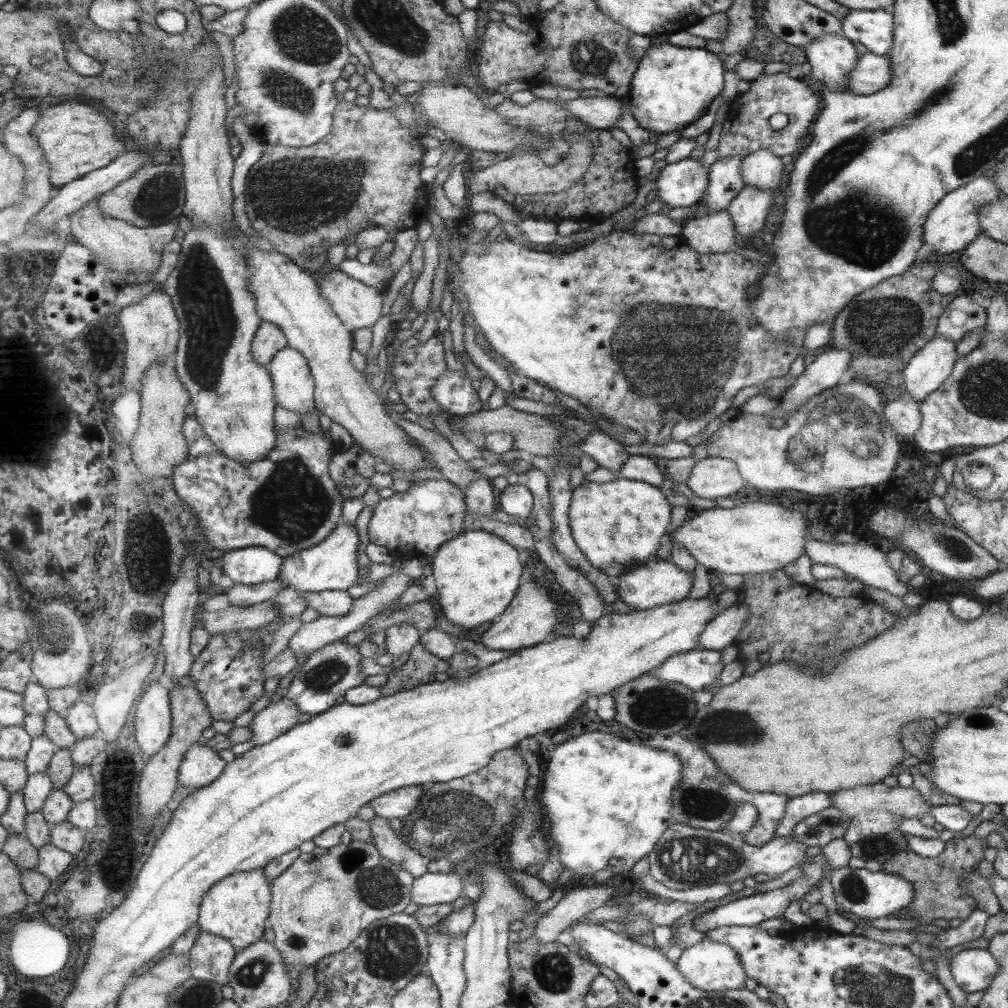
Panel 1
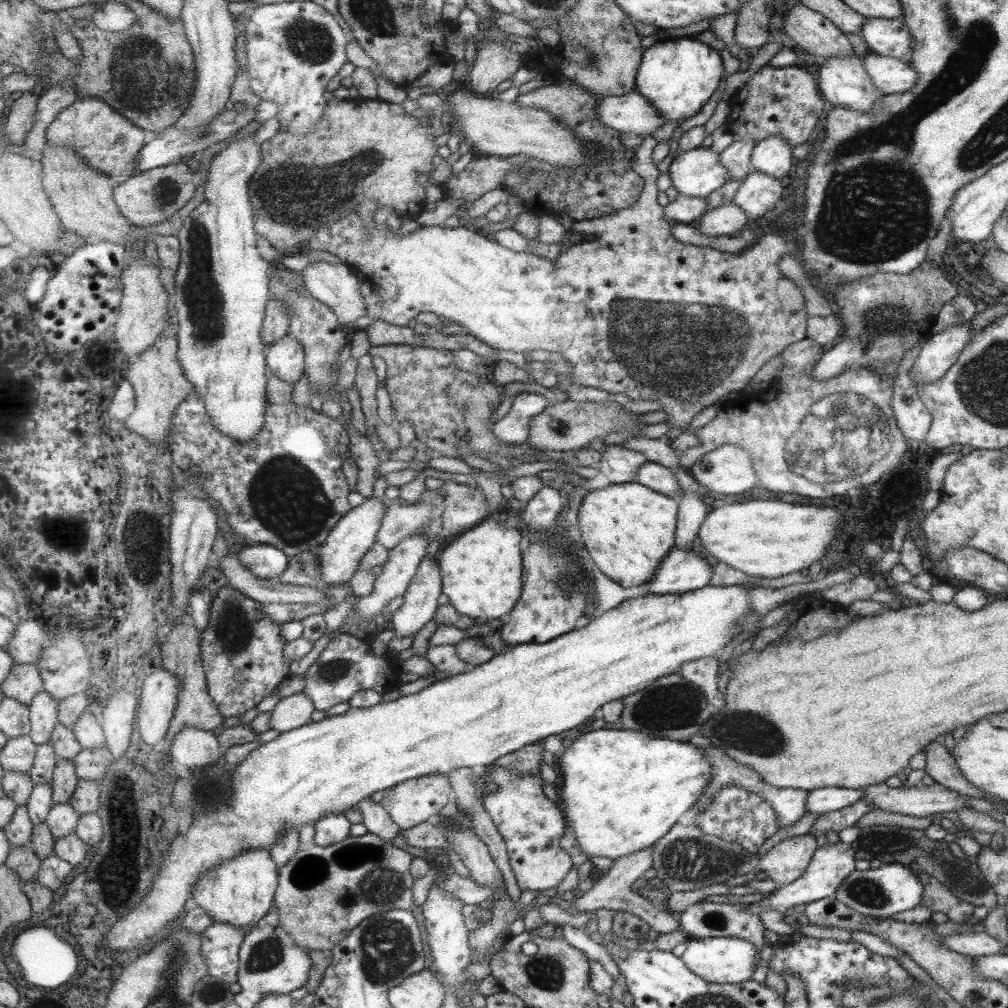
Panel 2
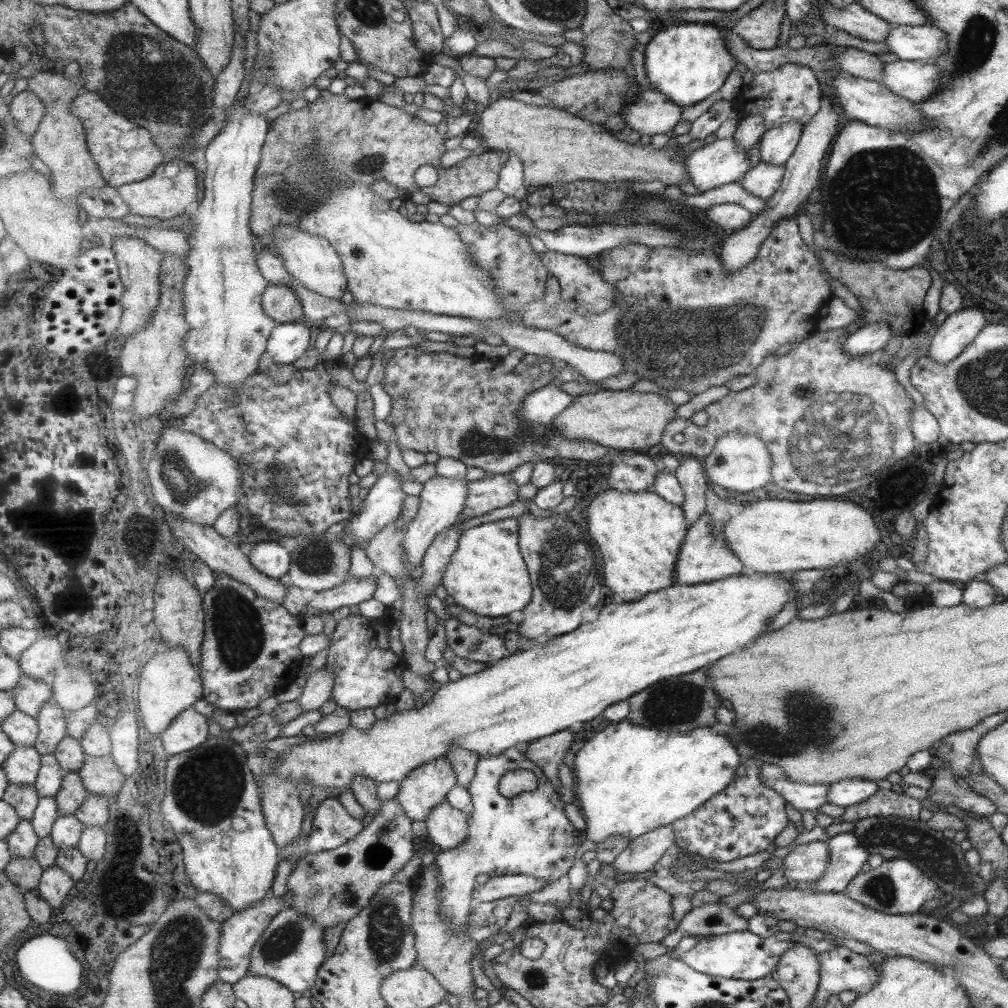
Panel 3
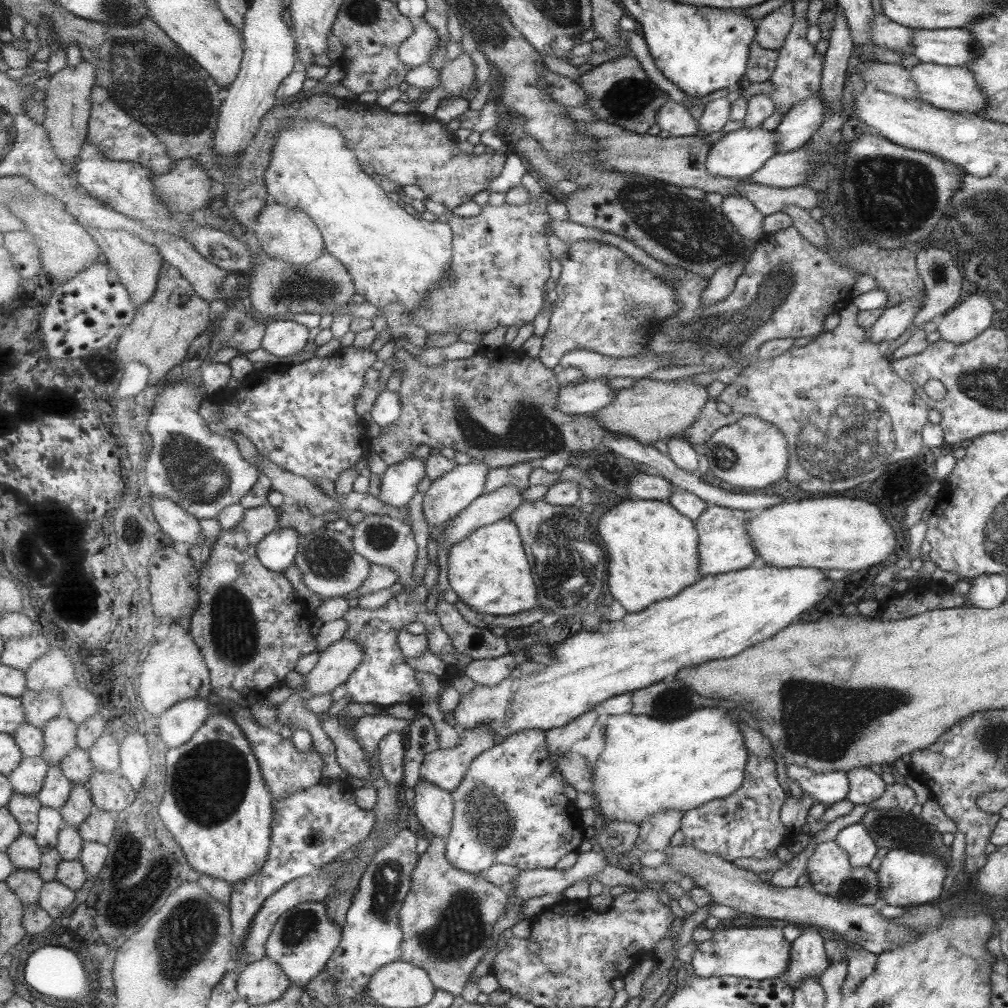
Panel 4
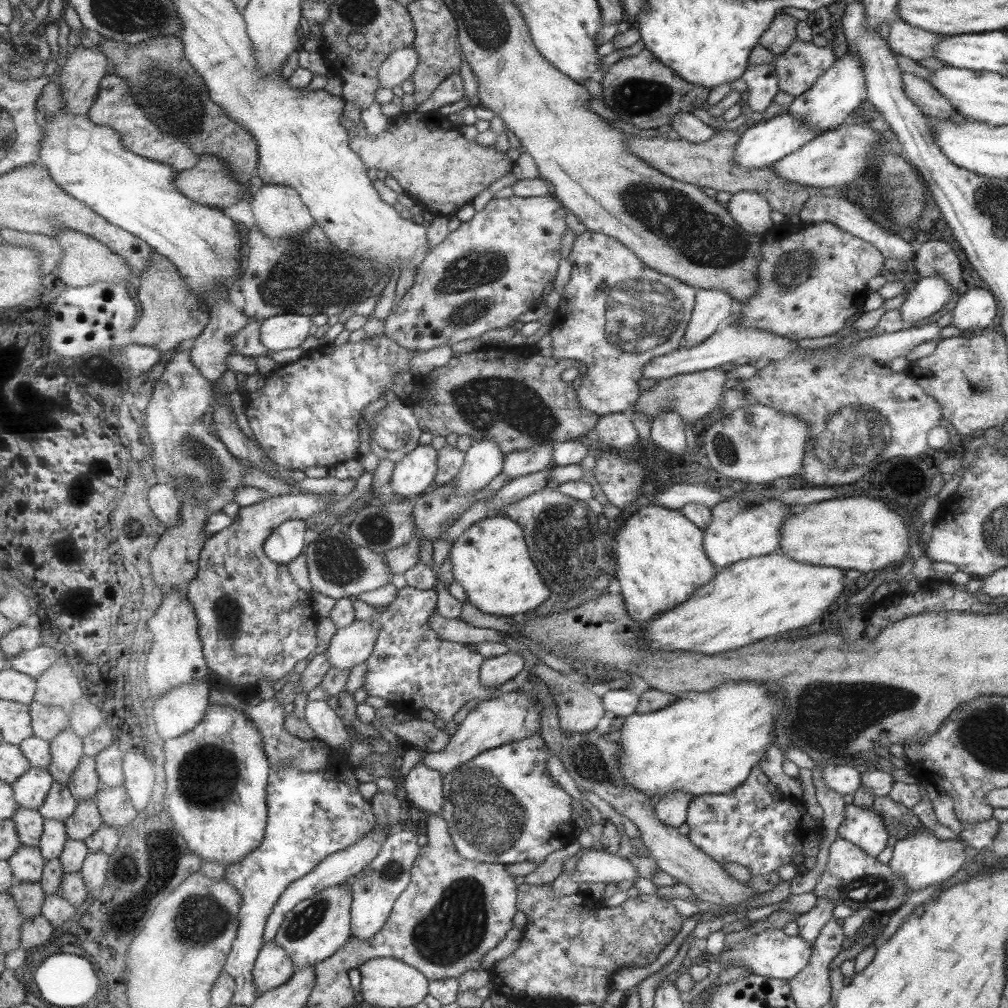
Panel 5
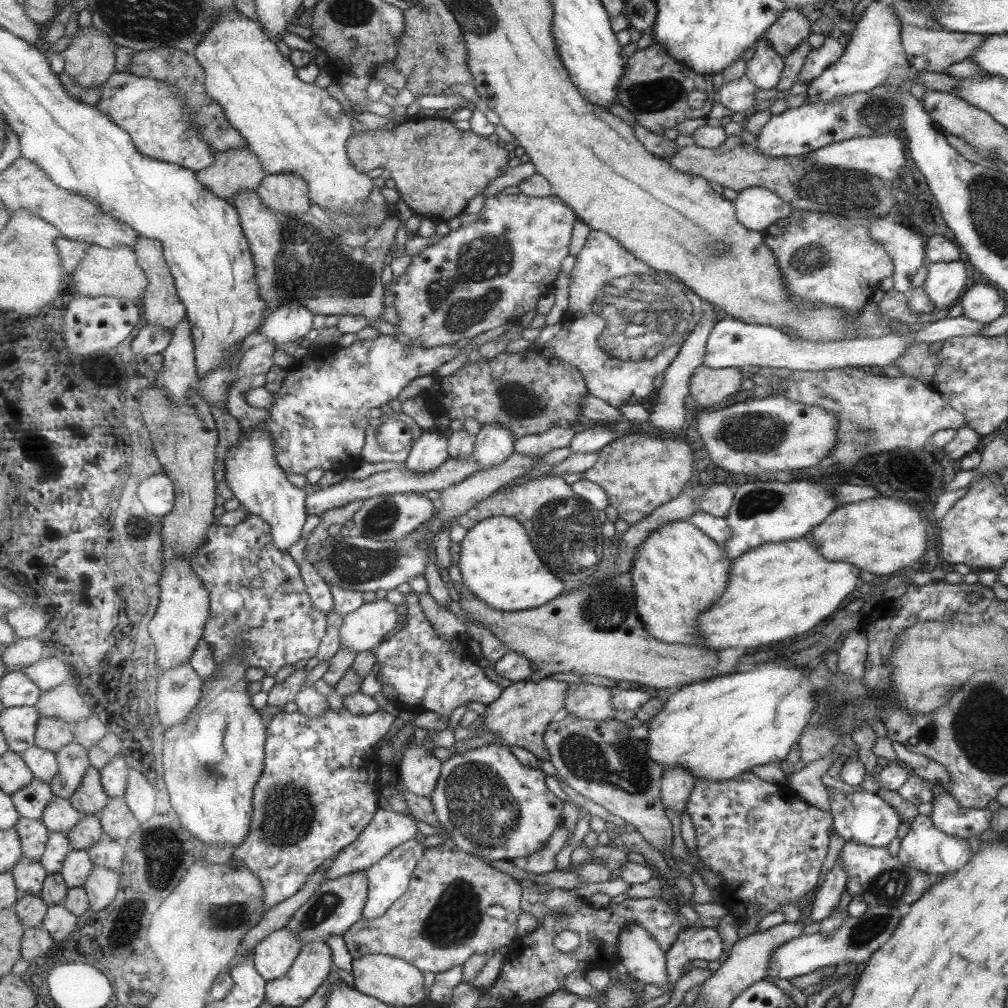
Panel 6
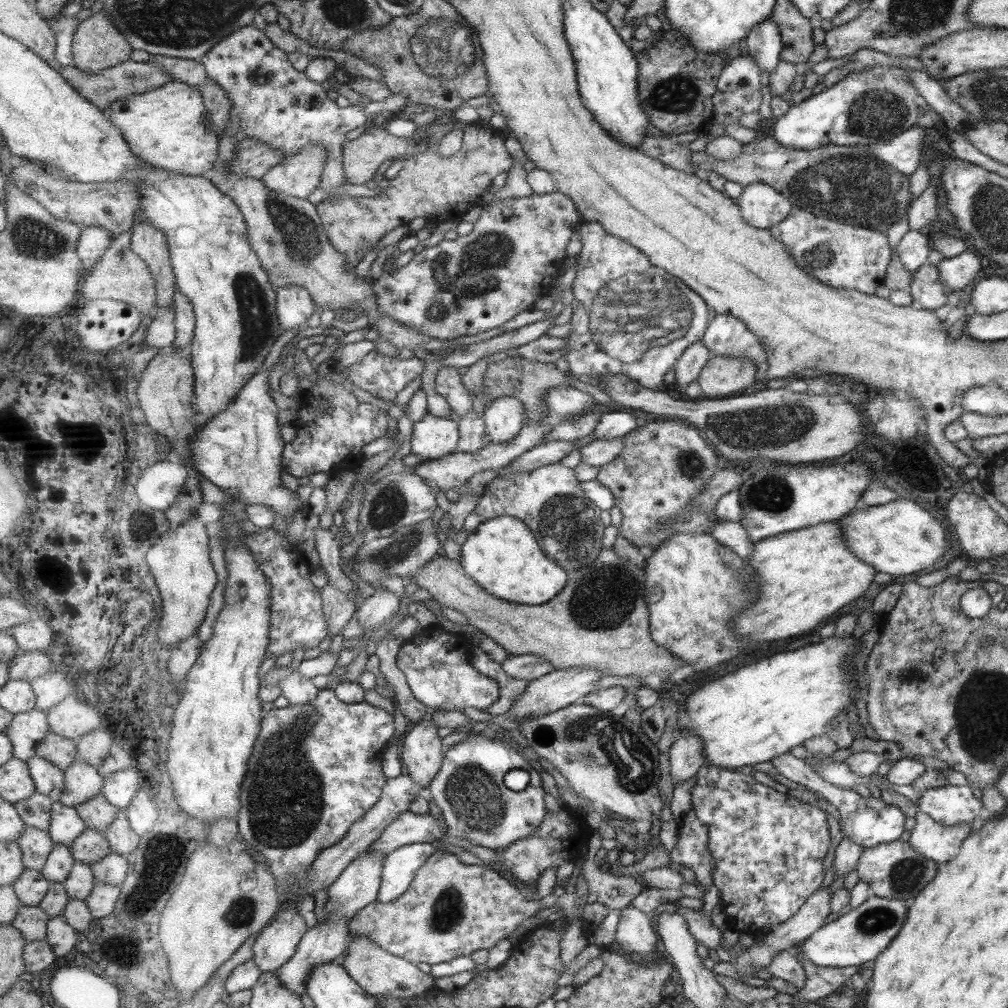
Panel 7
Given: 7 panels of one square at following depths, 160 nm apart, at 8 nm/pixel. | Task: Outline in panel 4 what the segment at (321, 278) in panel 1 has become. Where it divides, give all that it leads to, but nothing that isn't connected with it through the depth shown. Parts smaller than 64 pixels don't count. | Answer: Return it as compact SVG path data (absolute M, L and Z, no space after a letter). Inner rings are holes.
M269 201L264 210L260 212L259 218L255 220L253 231L262 245L264 254L286 260L299 267L307 266L318 259L326 248L321 229L307 212L275 201Z

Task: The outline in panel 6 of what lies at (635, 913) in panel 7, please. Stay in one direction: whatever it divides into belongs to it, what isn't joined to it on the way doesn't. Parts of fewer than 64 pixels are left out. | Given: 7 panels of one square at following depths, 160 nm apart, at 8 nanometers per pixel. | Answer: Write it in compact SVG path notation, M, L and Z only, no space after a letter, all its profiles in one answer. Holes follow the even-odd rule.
M631 921L623 927L616 955L639 987L655 984L667 992L666 951L639 923Z

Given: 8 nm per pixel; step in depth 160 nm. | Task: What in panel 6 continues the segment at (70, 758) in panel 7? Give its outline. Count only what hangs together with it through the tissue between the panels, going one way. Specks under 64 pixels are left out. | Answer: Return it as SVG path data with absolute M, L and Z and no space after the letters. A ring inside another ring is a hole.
M43 715L38 724L36 745L57 753L62 748L76 742L74 728L73 724L69 724L61 718Z

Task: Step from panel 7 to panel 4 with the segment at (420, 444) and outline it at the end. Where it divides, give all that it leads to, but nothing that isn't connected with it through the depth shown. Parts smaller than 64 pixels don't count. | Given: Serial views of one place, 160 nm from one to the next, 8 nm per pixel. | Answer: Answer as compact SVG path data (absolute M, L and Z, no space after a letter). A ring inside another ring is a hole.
M417 455L391 465L381 480L379 497L385 504L403 508L417 494L421 480L427 477L426 462Z

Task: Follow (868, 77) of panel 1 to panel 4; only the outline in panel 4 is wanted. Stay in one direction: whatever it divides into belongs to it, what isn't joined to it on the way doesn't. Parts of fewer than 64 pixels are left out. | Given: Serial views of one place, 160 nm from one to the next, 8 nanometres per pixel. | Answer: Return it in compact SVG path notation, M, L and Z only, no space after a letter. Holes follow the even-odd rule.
M919 62L907 70L917 85L917 99L921 102L966 116L973 116L986 108L984 92L978 87L973 73L968 68Z

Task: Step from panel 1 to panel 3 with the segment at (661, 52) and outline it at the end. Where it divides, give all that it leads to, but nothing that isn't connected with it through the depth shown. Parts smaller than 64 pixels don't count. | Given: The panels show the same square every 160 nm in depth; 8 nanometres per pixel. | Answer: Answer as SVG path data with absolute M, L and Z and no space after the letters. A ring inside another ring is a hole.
M667 22L645 45L644 69L649 84L655 92L663 93L669 101L681 108L701 100L709 100L713 92L719 94L725 88L725 80L733 76L733 68L743 70L736 56L728 51L724 39L728 23L680 23Z

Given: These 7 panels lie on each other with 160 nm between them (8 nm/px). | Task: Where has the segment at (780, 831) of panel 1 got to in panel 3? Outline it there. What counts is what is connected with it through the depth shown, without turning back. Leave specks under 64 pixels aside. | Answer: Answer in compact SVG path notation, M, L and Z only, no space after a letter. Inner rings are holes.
M843 779L829 785L828 803L835 806L852 806L867 800L877 790L876 782L871 782L869 779Z

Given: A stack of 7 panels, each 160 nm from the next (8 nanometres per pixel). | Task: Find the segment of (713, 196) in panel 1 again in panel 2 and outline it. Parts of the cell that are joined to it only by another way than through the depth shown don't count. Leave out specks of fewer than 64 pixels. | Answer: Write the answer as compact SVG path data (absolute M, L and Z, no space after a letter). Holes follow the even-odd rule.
M749 137L731 141L720 153L721 164L728 170L727 180L743 180L750 172L750 156L756 142Z

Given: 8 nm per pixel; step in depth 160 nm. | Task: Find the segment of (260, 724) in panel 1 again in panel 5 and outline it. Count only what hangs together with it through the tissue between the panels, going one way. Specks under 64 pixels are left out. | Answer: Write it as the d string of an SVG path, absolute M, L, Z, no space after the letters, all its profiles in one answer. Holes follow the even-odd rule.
M355 619L353 624L337 629L327 649L332 667L351 670L367 662L377 644L382 626L377 621Z

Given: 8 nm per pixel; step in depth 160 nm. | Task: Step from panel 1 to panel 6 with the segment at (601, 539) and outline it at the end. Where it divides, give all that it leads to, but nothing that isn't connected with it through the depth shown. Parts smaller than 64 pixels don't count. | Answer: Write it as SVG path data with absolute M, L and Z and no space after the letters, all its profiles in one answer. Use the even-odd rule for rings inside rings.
M676 520L654 530L638 546L637 556L631 569L633 582L636 584L634 589L637 595L637 612L649 636L667 644L701 646L698 642L697 617L715 604L721 594L724 594L725 586L728 584L729 568L731 568L731 561L728 559L724 556L722 546L686 520Z

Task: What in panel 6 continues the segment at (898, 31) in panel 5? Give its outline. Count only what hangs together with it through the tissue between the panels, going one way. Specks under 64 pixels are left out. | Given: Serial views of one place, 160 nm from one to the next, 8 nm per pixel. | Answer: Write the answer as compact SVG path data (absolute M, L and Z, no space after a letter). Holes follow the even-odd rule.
M904 26L900 31L907 62L917 71L939 73L945 73L952 64L969 59L987 37L988 35L955 32L945 27L929 29Z

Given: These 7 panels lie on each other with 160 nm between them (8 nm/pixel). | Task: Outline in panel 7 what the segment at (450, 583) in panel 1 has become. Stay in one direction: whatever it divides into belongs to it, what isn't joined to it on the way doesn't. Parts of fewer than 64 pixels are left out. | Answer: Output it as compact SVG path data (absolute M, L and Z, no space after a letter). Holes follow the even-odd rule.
M505 515L486 520L475 532L468 534L467 542L461 546L460 562L465 572L489 594L516 605L537 606L548 603L560 595L571 577L569 572L565 572L565 568L561 568L555 560L551 560L543 550L532 528L524 520Z

